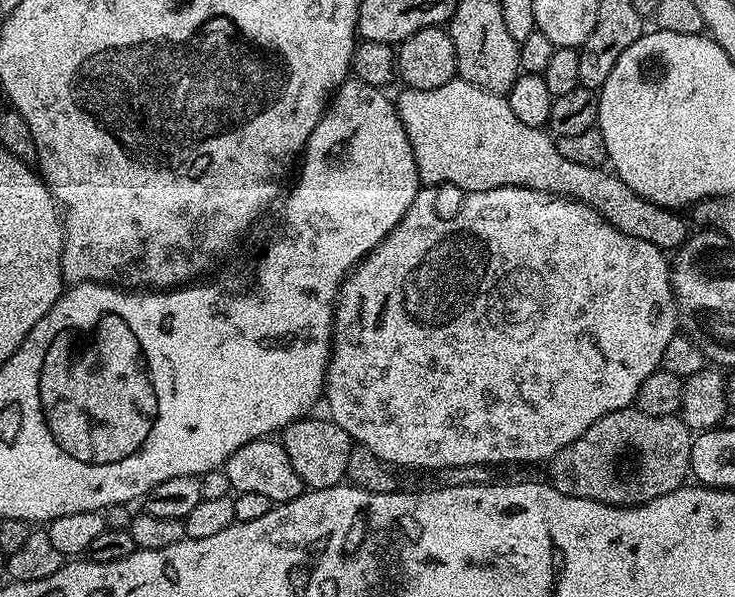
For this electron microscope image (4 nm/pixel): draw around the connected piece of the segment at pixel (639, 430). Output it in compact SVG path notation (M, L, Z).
M635 406L611 412L598 422L594 422L594 426L590 426L590 430L582 434L582 438L558 450L558 454L553 456L547 465L548 472L552 475L550 483L562 494L570 494L574 498L586 498L603 504L621 506L645 504L662 494L670 494L689 479L688 463L693 435L692 429L686 427L679 415L651 416L642 414Z

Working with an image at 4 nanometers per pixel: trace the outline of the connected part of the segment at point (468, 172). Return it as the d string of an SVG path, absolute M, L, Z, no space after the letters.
M455 78L437 89L408 88L401 94L400 100L395 101L395 105L402 126L410 138L410 146L414 150L418 174L425 185L453 184L454 187L461 188L461 193L464 194L518 186L546 192L550 196L567 196L598 210L598 214L602 214L606 222L622 230L622 234L642 238L642 242L650 242L665 250L679 248L690 235L689 225L684 225L673 209L662 208L634 194L634 190L630 190L630 186L626 186L626 182L622 182L619 176L611 171L581 166L578 162L569 162L562 158L562 154L558 154L555 139L544 128L526 126L526 122L518 122L518 118L514 118L514 110L510 110L507 99L503 96L483 92L478 86Z

